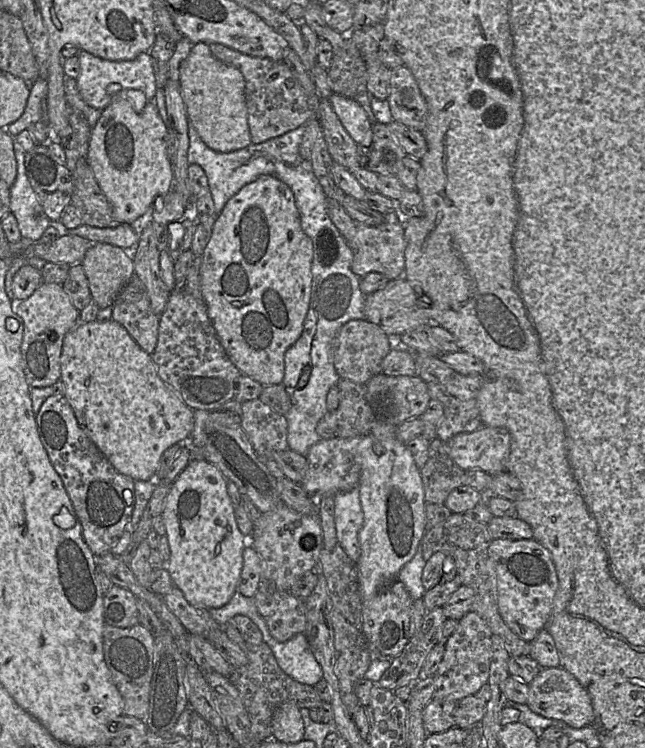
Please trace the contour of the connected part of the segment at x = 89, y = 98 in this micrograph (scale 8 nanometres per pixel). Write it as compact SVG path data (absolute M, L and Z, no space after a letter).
M80 50L80 74L76 79L77 88L82 100L89 106L104 110L113 100L113 97L129 89L141 90L148 101L153 101L158 89L152 58L148 52L139 54L135 59L128 61L109 61L96 57L86 51Z

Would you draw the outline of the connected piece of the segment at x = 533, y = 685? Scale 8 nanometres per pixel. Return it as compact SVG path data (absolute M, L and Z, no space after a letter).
M563 667L542 668L539 674L528 684L528 707L545 718L561 721L572 728L582 728L594 724L594 710L589 692L577 678Z

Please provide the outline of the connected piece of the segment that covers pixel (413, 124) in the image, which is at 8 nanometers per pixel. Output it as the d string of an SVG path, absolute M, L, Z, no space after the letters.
M404 65L391 70L388 102L395 121L418 131L424 130L427 103L414 75Z

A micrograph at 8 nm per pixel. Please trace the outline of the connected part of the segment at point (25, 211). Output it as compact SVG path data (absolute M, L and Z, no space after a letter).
M14 138L17 177L10 187L10 212L16 217L23 238L37 242L51 226L37 194L31 187L25 168L25 151Z

